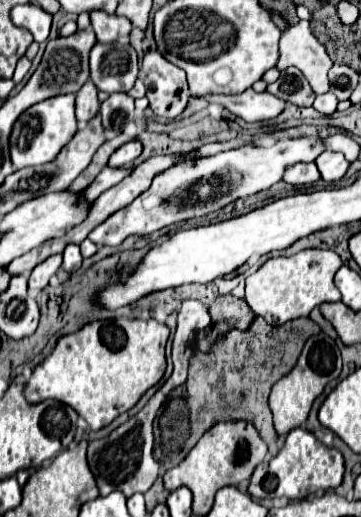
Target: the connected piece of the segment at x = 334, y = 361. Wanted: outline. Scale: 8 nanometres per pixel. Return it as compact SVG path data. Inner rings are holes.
M316 334L312 338L306 340L304 348L302 348L302 354L296 362L296 366L286 374L282 376L274 386L272 386L272 392L270 392L270 410L274 414L274 428L280 436L286 436L290 430L302 426L308 418L308 412L312 408L312 402L316 400L316 396L322 394L324 386L338 378L342 370L342 358L340 358L340 350L336 346L336 342L326 336L326 334Z

